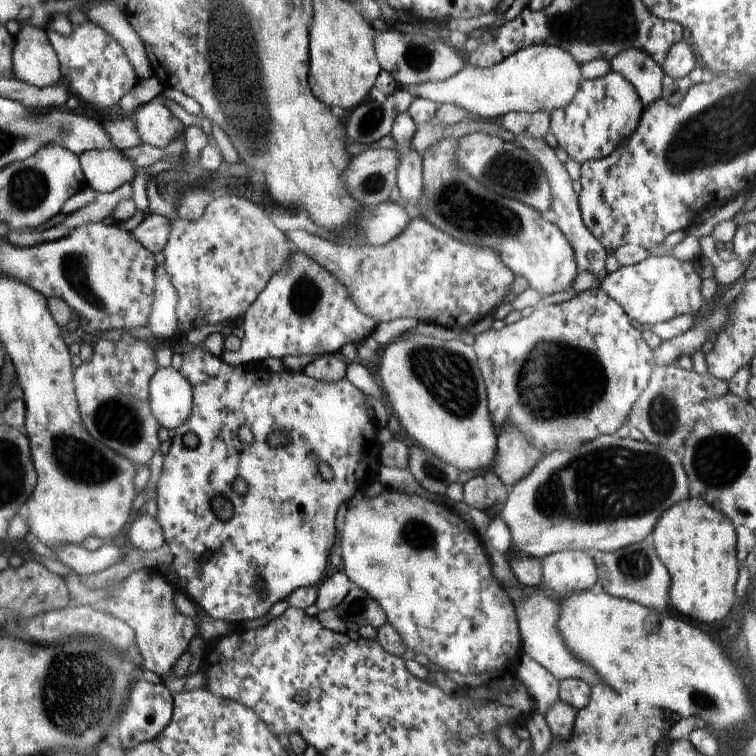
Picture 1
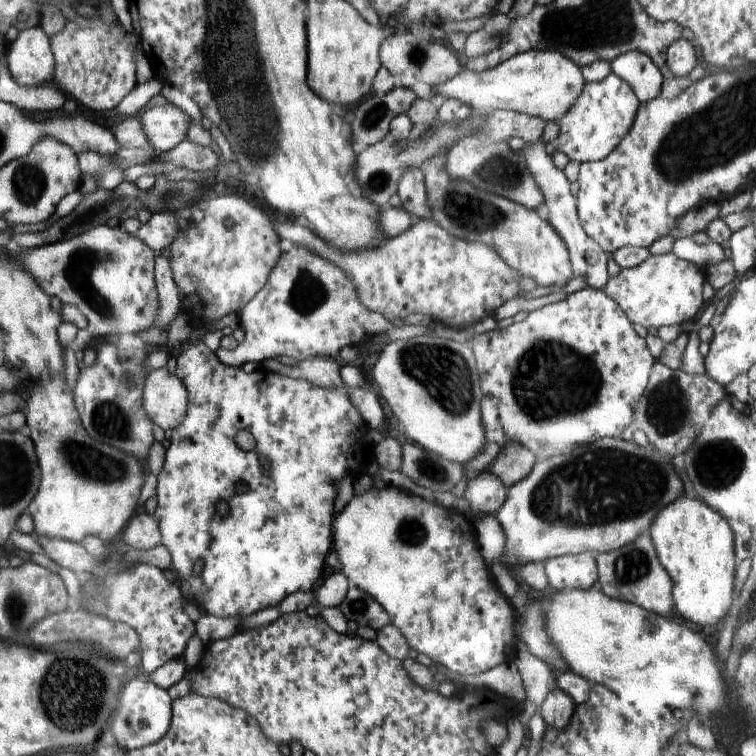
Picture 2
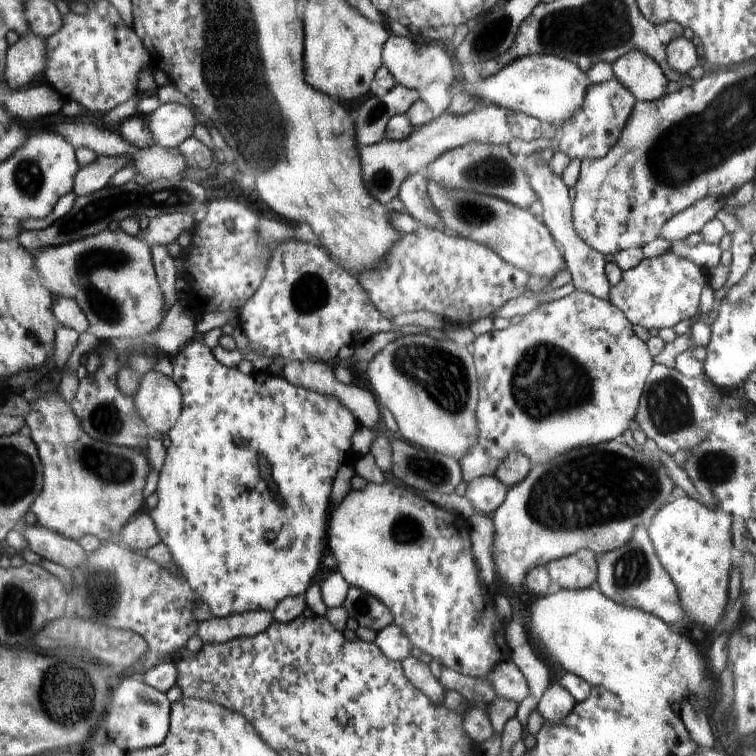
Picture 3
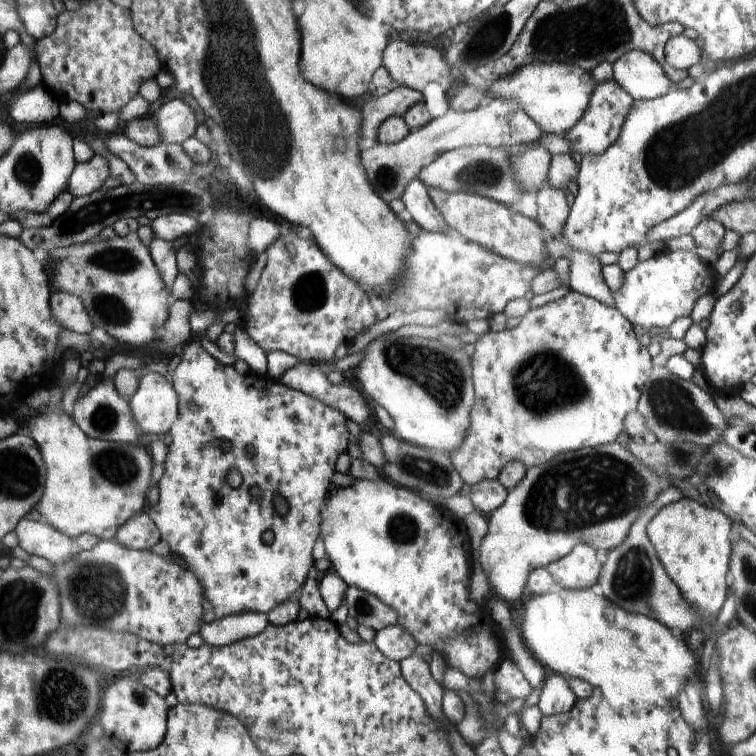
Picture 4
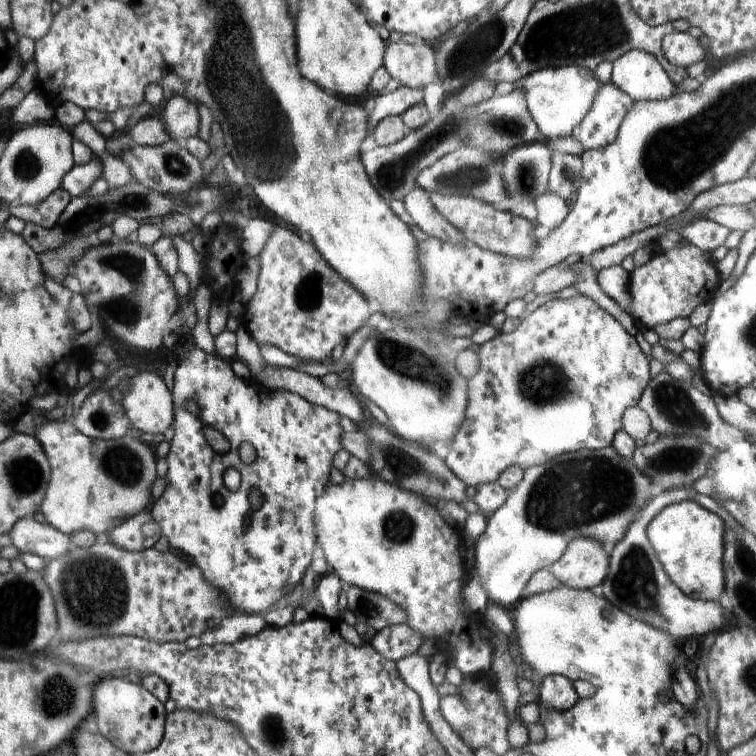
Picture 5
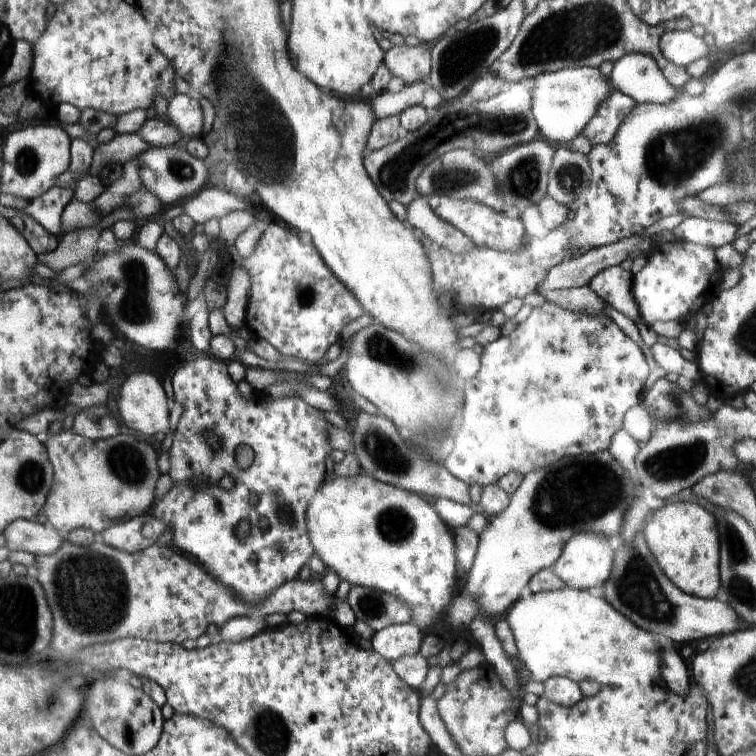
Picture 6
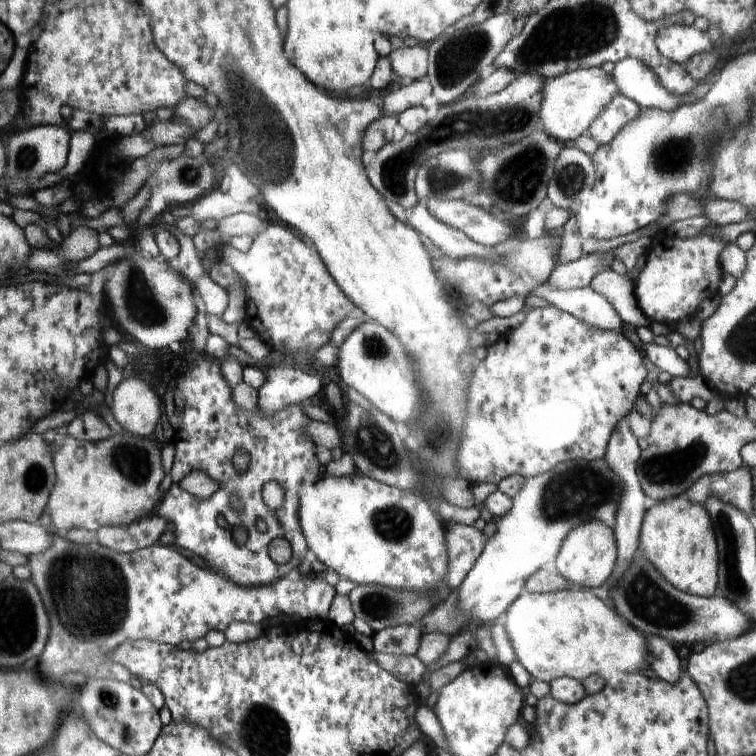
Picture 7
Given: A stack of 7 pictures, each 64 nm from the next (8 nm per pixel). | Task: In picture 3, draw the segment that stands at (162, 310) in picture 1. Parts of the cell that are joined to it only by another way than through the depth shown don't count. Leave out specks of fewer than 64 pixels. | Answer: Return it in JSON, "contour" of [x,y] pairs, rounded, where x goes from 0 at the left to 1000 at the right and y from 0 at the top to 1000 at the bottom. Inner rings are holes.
{"contour":[[[201,325],[202,349],[206,352],[209,378],[220,397],[220,402],[228,403],[235,397],[233,386],[238,377],[234,368],[233,347],[228,339],[222,336],[220,325]]]}

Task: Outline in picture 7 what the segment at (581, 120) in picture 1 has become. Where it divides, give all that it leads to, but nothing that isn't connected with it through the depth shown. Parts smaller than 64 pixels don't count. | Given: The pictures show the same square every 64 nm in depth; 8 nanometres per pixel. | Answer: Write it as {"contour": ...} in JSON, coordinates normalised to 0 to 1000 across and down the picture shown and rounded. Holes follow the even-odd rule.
{"contour":[[[817,123],[810,130],[810,135],[802,140],[802,146],[794,148],[786,164],[780,167],[778,179],[786,183],[791,190],[804,193],[815,183],[817,175],[832,161],[836,161],[848,143],[832,130]]]}

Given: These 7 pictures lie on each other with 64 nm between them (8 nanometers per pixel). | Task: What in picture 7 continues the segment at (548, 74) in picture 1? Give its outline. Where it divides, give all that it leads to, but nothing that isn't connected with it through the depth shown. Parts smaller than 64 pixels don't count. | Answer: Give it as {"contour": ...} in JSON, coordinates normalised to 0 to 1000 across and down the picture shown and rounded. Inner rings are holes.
{"contour":[[[766,90],[759,95],[749,95],[738,103],[721,104],[712,148],[713,169],[743,190],[751,185],[762,185],[766,180],[778,179],[780,167],[817,123],[810,98],[799,97],[795,90]]]}

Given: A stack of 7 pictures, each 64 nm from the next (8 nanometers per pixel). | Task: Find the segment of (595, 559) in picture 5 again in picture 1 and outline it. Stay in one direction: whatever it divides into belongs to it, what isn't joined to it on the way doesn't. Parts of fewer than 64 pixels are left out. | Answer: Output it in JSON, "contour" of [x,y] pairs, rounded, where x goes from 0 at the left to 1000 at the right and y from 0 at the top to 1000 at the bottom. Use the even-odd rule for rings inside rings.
{"contour":[[[750,728],[717,739],[717,775],[749,788],[754,783],[780,780],[788,772],[788,753],[783,738],[772,729]]]}

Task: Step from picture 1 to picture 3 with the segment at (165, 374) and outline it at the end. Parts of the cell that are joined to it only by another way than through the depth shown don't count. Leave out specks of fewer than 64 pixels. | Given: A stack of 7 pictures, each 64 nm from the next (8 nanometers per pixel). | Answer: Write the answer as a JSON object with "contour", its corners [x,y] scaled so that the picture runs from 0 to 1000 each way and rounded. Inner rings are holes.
{"contour":[[[198,489],[187,501],[184,516],[177,521],[177,534],[181,536],[183,548],[192,556],[193,563],[204,566],[212,574],[224,573],[239,553],[241,517],[235,513],[234,504],[218,497],[213,492]]]}

